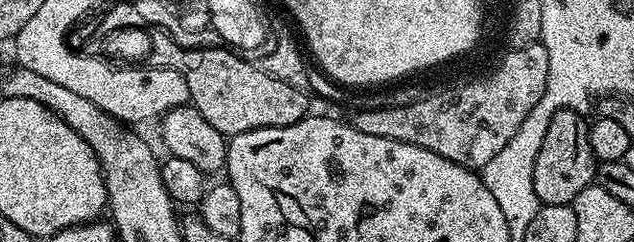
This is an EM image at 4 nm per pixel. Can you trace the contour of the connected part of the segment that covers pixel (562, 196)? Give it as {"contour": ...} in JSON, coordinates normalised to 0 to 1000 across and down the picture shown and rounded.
{"contour":[[[883,459],[866,492],[856,599],[850,599],[850,632],[844,649],[841,686],[844,798],[855,847],[902,843],[904,822],[913,814],[913,798],[920,798],[920,781],[926,781],[937,752],[938,661],[929,579],[929,508],[923,488],[924,479],[913,459]]]}

